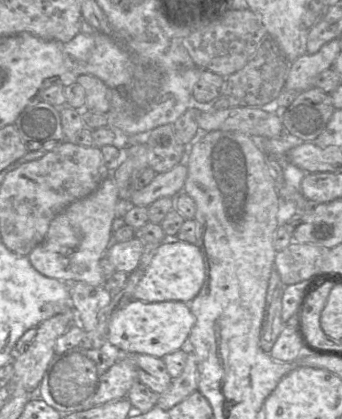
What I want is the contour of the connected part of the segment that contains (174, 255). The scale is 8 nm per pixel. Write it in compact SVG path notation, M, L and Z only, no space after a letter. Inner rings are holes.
M169 238L161 243L151 263L135 287L133 299L144 302L181 301L189 304L205 280L205 261L196 244Z

